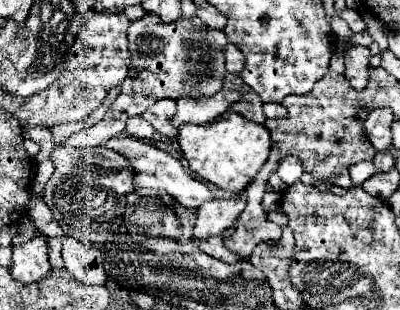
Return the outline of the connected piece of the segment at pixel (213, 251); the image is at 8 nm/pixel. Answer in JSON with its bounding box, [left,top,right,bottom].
[198,235,242,265]

